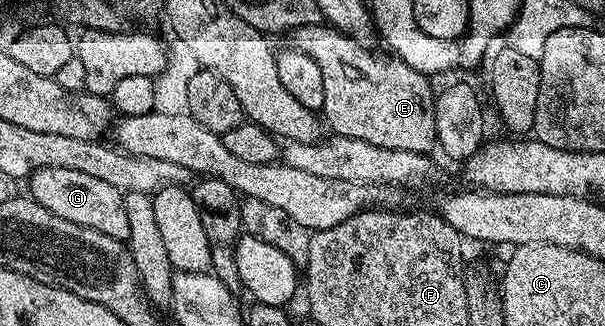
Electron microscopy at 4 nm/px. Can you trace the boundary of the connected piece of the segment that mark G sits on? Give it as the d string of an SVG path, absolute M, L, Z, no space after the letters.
M38 169L32 172L26 186L30 190L30 198L42 209L50 209L54 217L62 217L62 221L74 221L74 225L86 225L86 229L98 229L98 233L106 233L106 237L127 240L130 225L126 218L126 209L122 205L122 192L114 189L106 181L98 181L98 177L90 177L86 173L78 173L75 169Z

